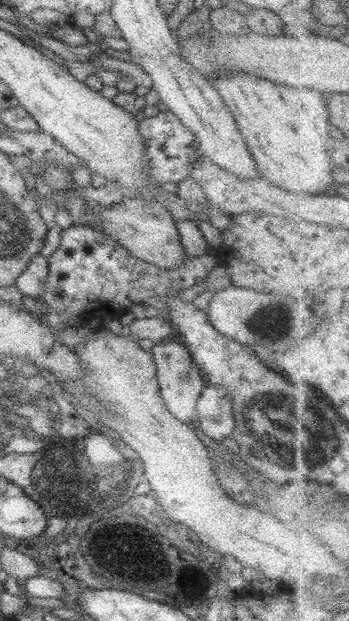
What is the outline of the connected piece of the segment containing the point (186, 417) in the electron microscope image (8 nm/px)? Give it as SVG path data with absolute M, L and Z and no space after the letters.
M177 337L163 339L147 347L152 353L160 396L167 411L181 423L192 428L198 427L200 423L199 418L196 417L196 401L207 383L205 377L202 376L195 363L193 363L191 354Z

